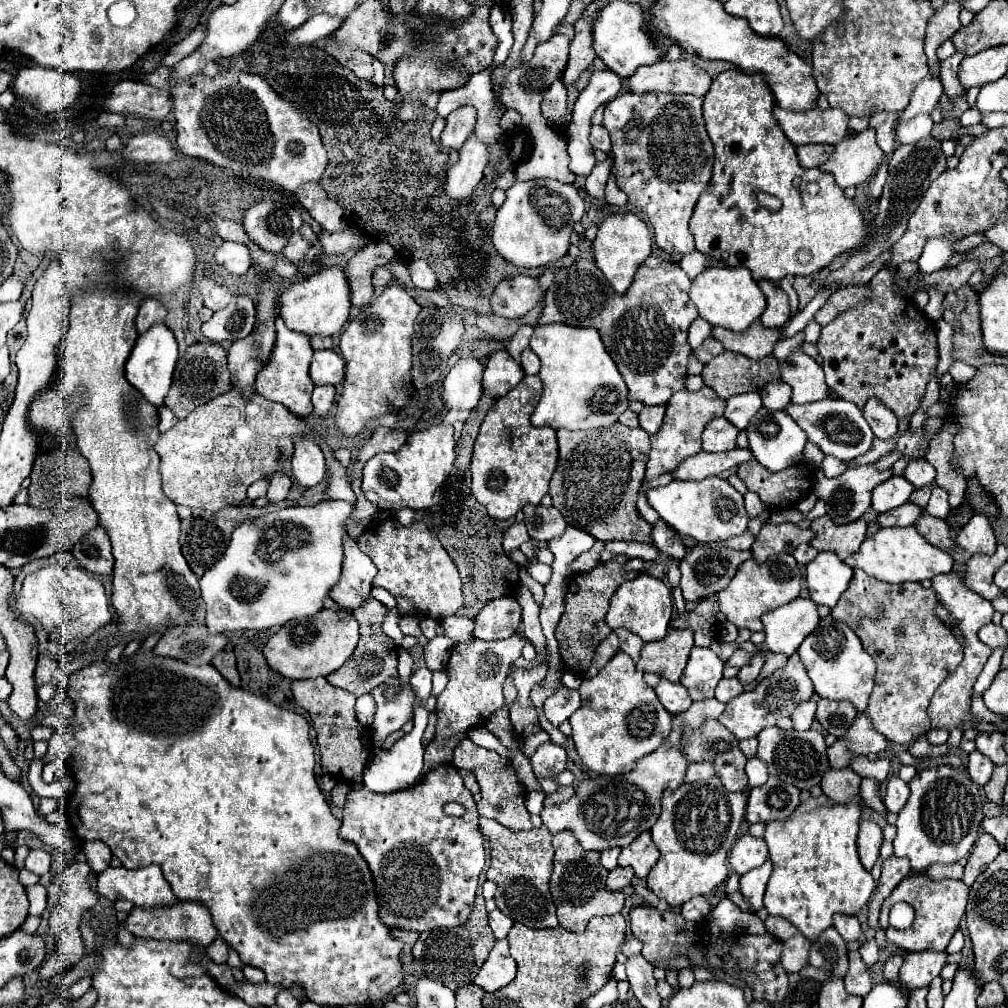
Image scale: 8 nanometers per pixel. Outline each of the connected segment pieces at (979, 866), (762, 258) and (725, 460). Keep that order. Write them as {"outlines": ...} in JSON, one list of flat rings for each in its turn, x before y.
{"outlines":[[[982,833,978,837,978,841,974,843,974,849,970,853,970,859,966,863,964,869,964,885,970,887,974,883,974,879,998,857,998,853,1002,851,1002,847,994,841,994,837,990,837,988,833]],[[732,69,714,77,704,97,706,131,714,143,714,169,706,191,694,207,690,233,694,235,696,249,710,259,722,261,728,267,746,267,754,281,768,279,778,283,788,275,816,275,840,253,856,251,868,237,868,225,854,199,844,195,834,177,798,163,796,147,778,129,772,107,774,97,762,75,746,75,744,71]],[[732,449,728,453,698,453,694,457,688,457,678,465,678,469,672,471,672,477,676,481,702,481,712,475,720,475,722,471,730,467,738,467,744,461,750,461,750,449]]]}

